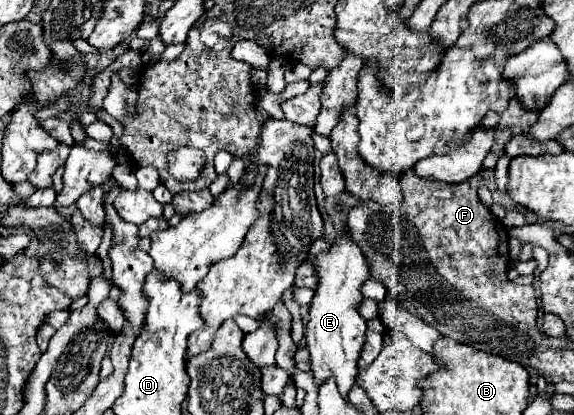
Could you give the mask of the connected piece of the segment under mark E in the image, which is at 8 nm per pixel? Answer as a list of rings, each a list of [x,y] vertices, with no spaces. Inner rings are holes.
[[[345,231],[335,239],[333,247],[319,255],[317,261],[319,285],[311,301],[309,321],[305,327],[305,341],[309,349],[309,369],[315,385],[323,385],[327,379],[335,379],[339,393],[347,399],[349,389],[357,377],[357,359],[365,343],[365,319],[357,313],[357,305],[363,301],[361,285],[369,279],[369,269],[361,249],[349,239]]]

